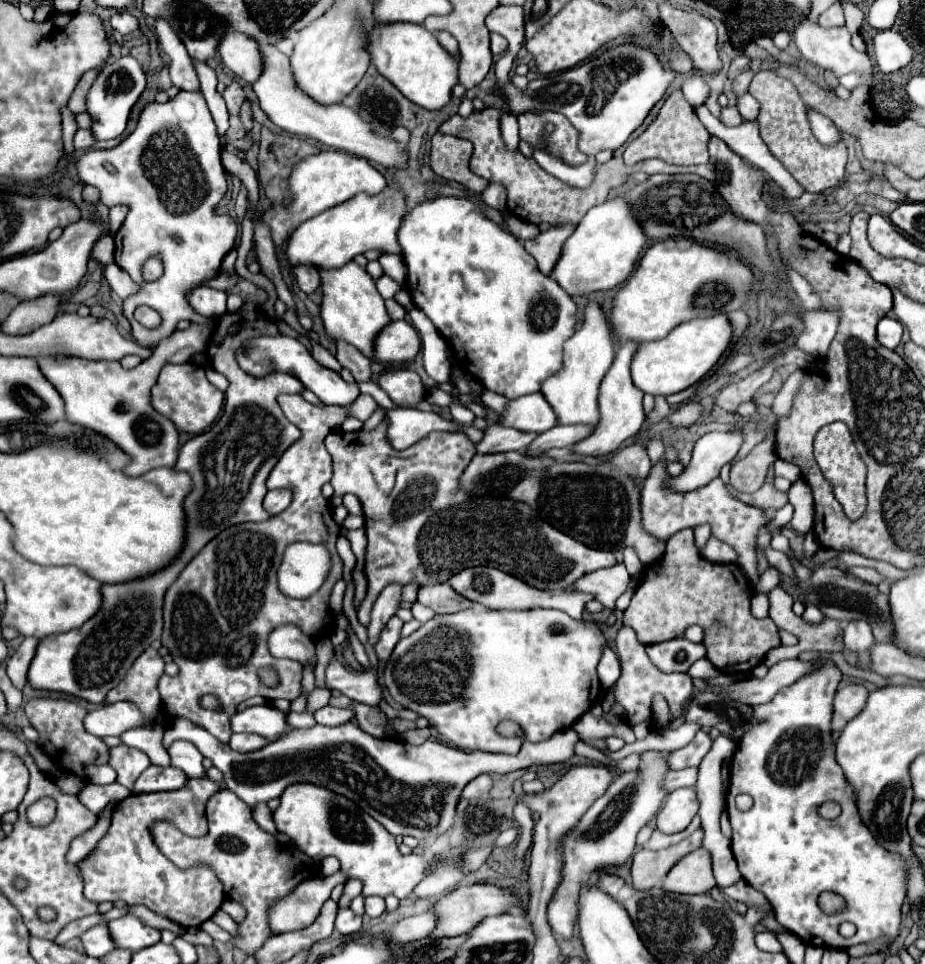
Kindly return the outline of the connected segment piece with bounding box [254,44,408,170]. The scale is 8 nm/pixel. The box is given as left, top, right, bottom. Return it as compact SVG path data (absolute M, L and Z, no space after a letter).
M260 44L262 56L264 56L264 74L260 80L254 84L254 92L260 100L260 108L268 114L268 118L282 128L284 132L312 138L322 142L324 146L344 150L348 154L372 160L380 164L382 168L392 168L400 170L408 166L408 154L400 148L400 144L394 138L380 138L368 122L364 122L352 108L338 104L338 106L320 106L320 102L312 102L308 94L304 94L298 86L296 80L292 78L292 68L288 56L284 56L276 46L272 44Z

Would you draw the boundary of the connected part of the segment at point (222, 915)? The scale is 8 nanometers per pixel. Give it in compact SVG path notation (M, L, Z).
M218 910L216 912L216 916L212 918L220 928L224 928L224 930L228 930L230 934L238 934L238 926L236 926L236 922L224 912L224 910Z

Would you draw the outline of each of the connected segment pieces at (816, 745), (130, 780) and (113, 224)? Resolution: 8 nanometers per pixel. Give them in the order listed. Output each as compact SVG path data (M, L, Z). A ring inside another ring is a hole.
M820 656L816 661L818 664L812 674L806 674L794 686L784 688L772 702L754 706L754 716L762 720L762 724L750 724L736 746L730 760L732 782L726 796L726 811L732 828L732 852L742 878L766 896L776 920L788 928L788 932L796 934L806 946L852 948L878 940L886 940L890 946L900 934L902 904L906 898L906 860L884 850L864 826L860 812L856 810L854 790L836 762L836 744L832 740L832 700L842 673L830 656ZM738 794L750 794L754 798L754 806L748 812L740 812L736 808ZM828 800L842 806L836 820L818 818L818 806ZM822 892L842 896L846 902L844 910L836 914L822 912L818 906L818 896ZM842 922L856 924L854 938L842 938L838 934L838 926Z
M130 746L112 748L110 766L118 772L118 782L130 790L136 778L142 774L142 770L148 768L148 764L150 764L148 756L138 748L130 748Z
M114 206L110 208L110 234L112 236L122 226L126 214L128 214L128 206Z

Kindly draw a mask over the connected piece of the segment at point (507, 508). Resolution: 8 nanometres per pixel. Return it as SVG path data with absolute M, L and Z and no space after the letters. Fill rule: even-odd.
M382 422L376 430L372 431L361 429L350 434L330 432L324 442L326 442L326 450L334 460L334 474L330 480L334 495L358 496L366 518L368 548L366 548L364 574L368 578L368 594L358 610L358 620L362 626L368 626L374 600L378 598L382 588L392 582L408 584L410 580L418 580L420 584L438 584L438 582L448 582L452 574L464 568L484 564L484 566L498 568L510 576L516 576L536 590L558 592L570 588L580 576L592 570L610 568L616 564L612 552L588 548L582 542L574 540L572 536L556 530L554 526L544 522L536 514L536 510L532 510L526 502L512 502L510 498L472 496L466 490L460 490L460 474L468 466L470 458L476 454L476 448L466 434L432 432L418 444L410 446L408 450L398 451L388 446L386 422ZM442 566L444 566L444 578L438 578L438 568Z

